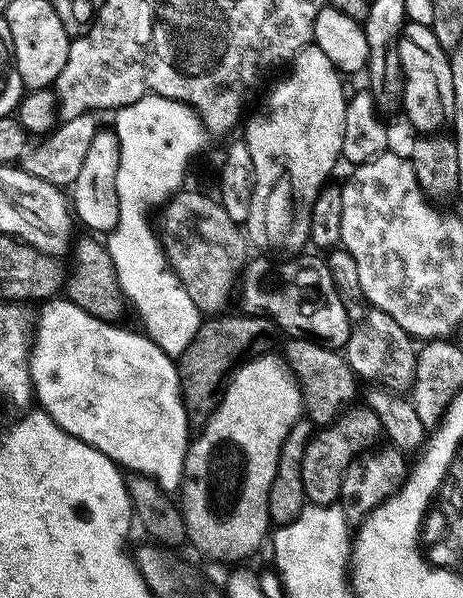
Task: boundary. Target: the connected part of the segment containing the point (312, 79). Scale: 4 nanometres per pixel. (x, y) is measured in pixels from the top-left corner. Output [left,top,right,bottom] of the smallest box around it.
[243,45,346,253]

